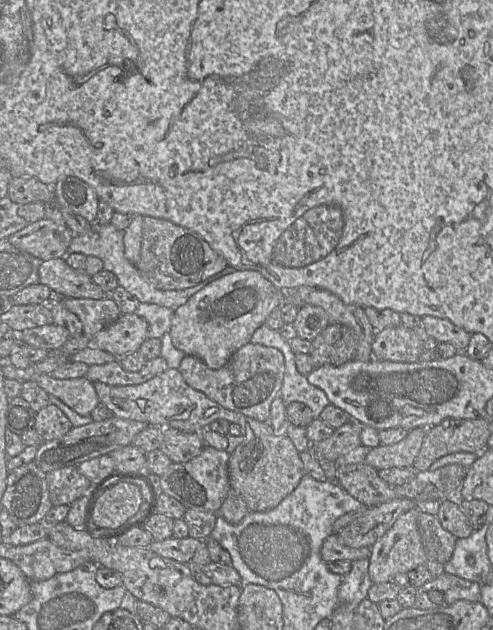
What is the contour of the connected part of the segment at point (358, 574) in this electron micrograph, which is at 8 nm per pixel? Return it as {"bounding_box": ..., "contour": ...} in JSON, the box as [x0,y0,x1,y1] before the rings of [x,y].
{"bounding_box":[338,559,371,611],"contour":[[[369,559],[353,561],[350,572],[342,576],[338,589],[339,604],[355,611],[360,602],[368,598],[368,590],[371,585]]]}

